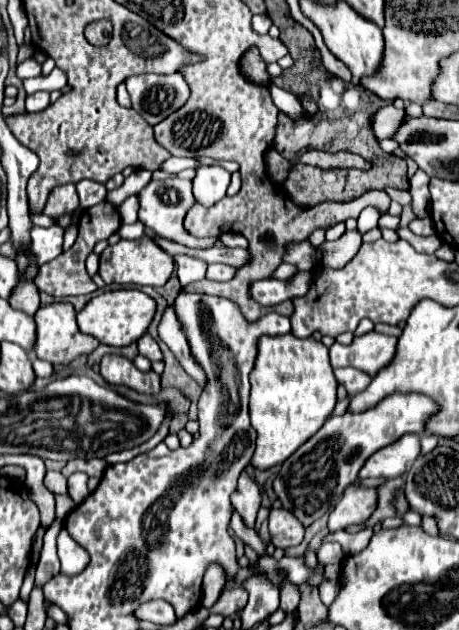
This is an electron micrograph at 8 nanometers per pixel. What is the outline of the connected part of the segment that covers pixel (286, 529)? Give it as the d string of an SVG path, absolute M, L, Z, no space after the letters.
M273 508L269 514L269 532L271 532L271 544L275 548L285 550L301 544L305 528L285 508Z

